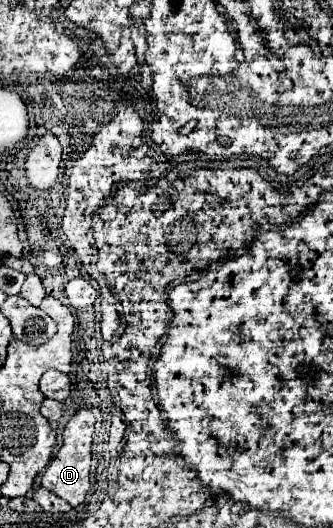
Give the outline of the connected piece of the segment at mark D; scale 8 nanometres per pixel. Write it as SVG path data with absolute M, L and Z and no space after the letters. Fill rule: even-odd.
M76 412L64 428L64 444L58 450L56 458L48 464L46 474L42 476L42 486L56 496L64 498L72 506L84 502L90 490L90 466L92 466L92 434L94 434L94 416L80 416Z

